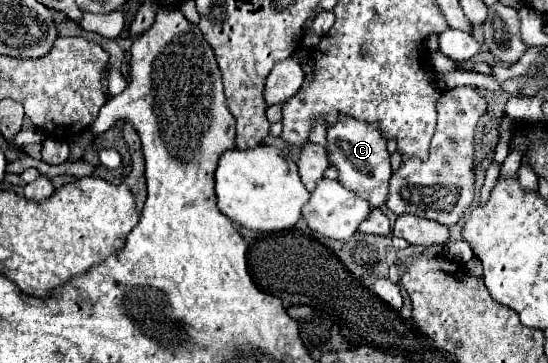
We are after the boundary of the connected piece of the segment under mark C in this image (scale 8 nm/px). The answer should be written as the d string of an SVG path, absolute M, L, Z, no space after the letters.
M340 118L338 124L330 124L326 128L326 152L332 168L338 170L338 182L362 196L372 208L384 206L388 198L388 178L390 178L390 152L386 148L386 140L378 126L370 126L368 122L356 122L354 118Z

